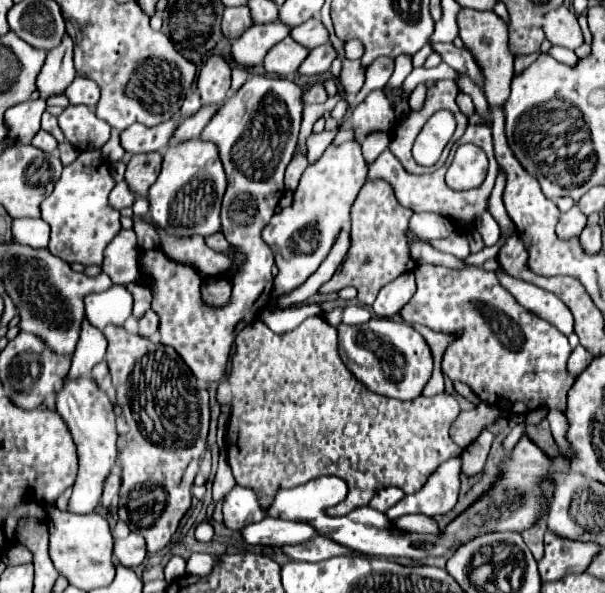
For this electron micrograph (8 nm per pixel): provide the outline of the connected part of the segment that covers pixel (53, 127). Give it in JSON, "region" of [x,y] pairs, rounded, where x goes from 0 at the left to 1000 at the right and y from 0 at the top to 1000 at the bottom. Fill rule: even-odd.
{"region":[[[71,191],[71,204],[68,204],[68,218],[74,218],[78,224],[84,224],[98,241],[104,241],[107,238],[107,231],[104,231],[104,221],[98,218],[98,211],[94,211],[94,197],[88,197],[84,191]]]}

